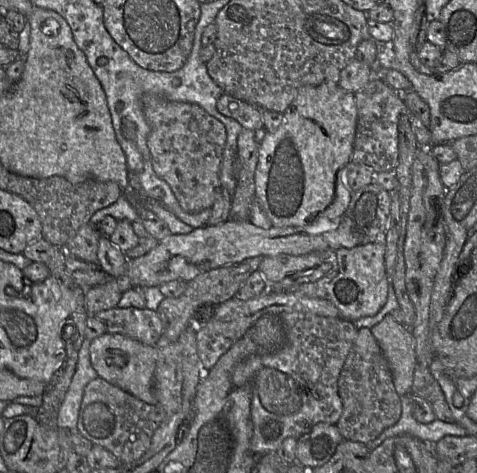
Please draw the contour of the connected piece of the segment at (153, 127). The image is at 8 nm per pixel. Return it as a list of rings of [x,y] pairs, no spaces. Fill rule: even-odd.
[[[155,94],[142,97],[150,126],[147,144],[156,174],[171,187],[180,206],[189,213],[211,208],[220,191],[220,165],[226,142],[222,122],[193,103],[169,101]]]

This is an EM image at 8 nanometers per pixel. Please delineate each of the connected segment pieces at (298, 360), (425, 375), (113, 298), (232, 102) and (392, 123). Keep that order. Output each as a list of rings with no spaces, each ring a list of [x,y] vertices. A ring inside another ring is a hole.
[[[284,311],[278,314],[278,317],[286,335],[283,345],[275,352],[244,358],[235,366],[232,373],[232,383],[235,386],[248,385],[251,388],[250,418],[253,434],[250,450],[256,456],[276,451],[284,439],[298,439],[319,422],[337,424],[343,412],[342,400],[338,393],[338,378],[358,334],[358,328],[354,323],[341,317],[297,311]]]
[[[416,365],[411,393],[413,396],[419,396],[428,401],[437,419],[447,423],[454,422],[445,395],[429,367]]]
[[[125,276],[109,279],[104,284],[86,290],[86,308],[90,315],[118,307],[118,303],[128,289],[132,288]]]
[[[222,93],[216,107],[221,114],[236,120],[243,128],[252,131],[264,128],[262,111],[259,108],[227,93]]]
[[[372,79],[364,88],[354,94],[357,109],[357,126],[351,161],[367,165],[375,173],[395,171],[399,159],[398,121],[401,115],[409,115],[411,111],[399,97],[397,89],[380,79]]]

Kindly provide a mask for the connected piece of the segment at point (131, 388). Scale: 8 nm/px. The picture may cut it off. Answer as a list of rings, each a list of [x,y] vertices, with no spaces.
[[[106,332],[92,340],[90,344],[90,361],[97,374],[107,382],[151,405],[157,404],[152,390],[156,358],[157,346],[145,345],[121,334]]]

